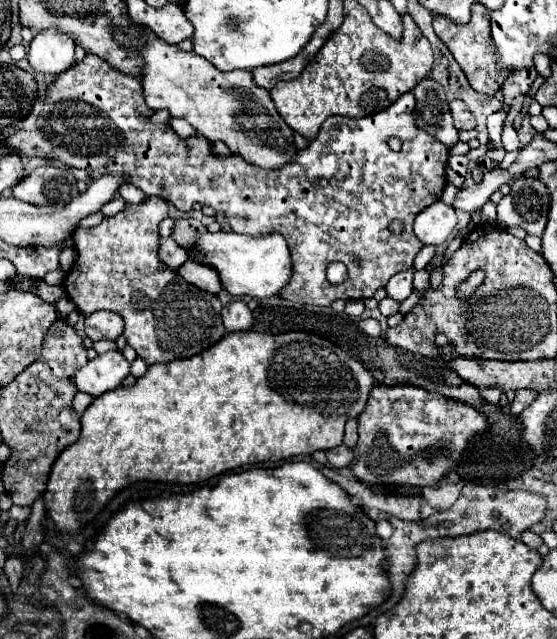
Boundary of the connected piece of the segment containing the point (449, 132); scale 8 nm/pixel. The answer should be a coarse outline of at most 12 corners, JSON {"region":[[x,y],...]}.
{"region":[[417,82],[413,112],[423,132],[447,148],[457,144],[445,88]]}

